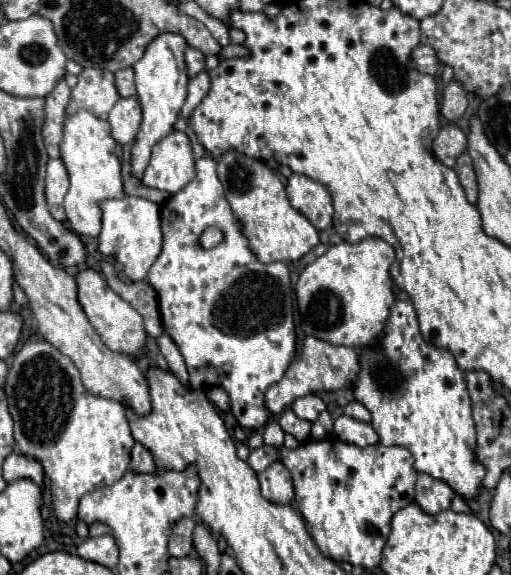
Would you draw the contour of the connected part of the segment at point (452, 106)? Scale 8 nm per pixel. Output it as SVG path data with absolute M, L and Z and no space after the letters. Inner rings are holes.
M450 81L444 89L444 97L442 97L442 105L440 105L440 113L450 121L456 123L464 111L468 107L468 99L466 99L466 91L460 87L460 83Z

